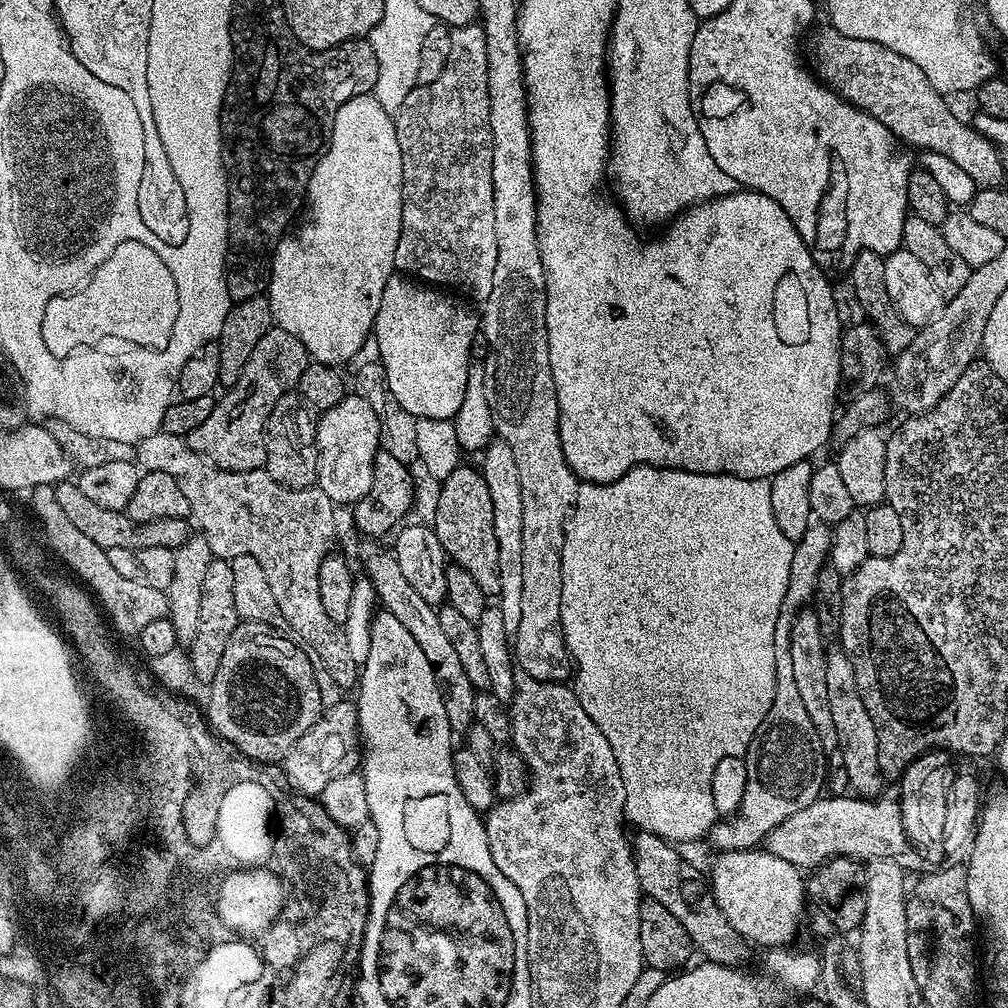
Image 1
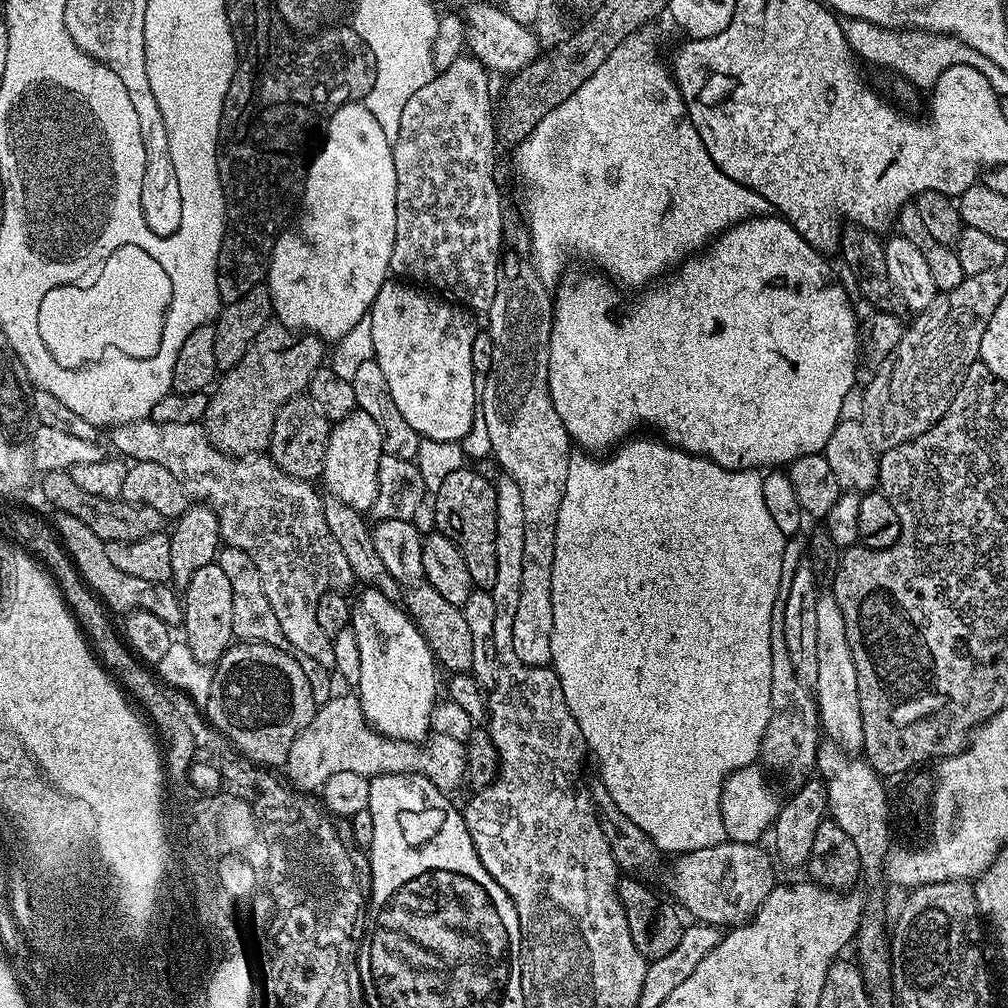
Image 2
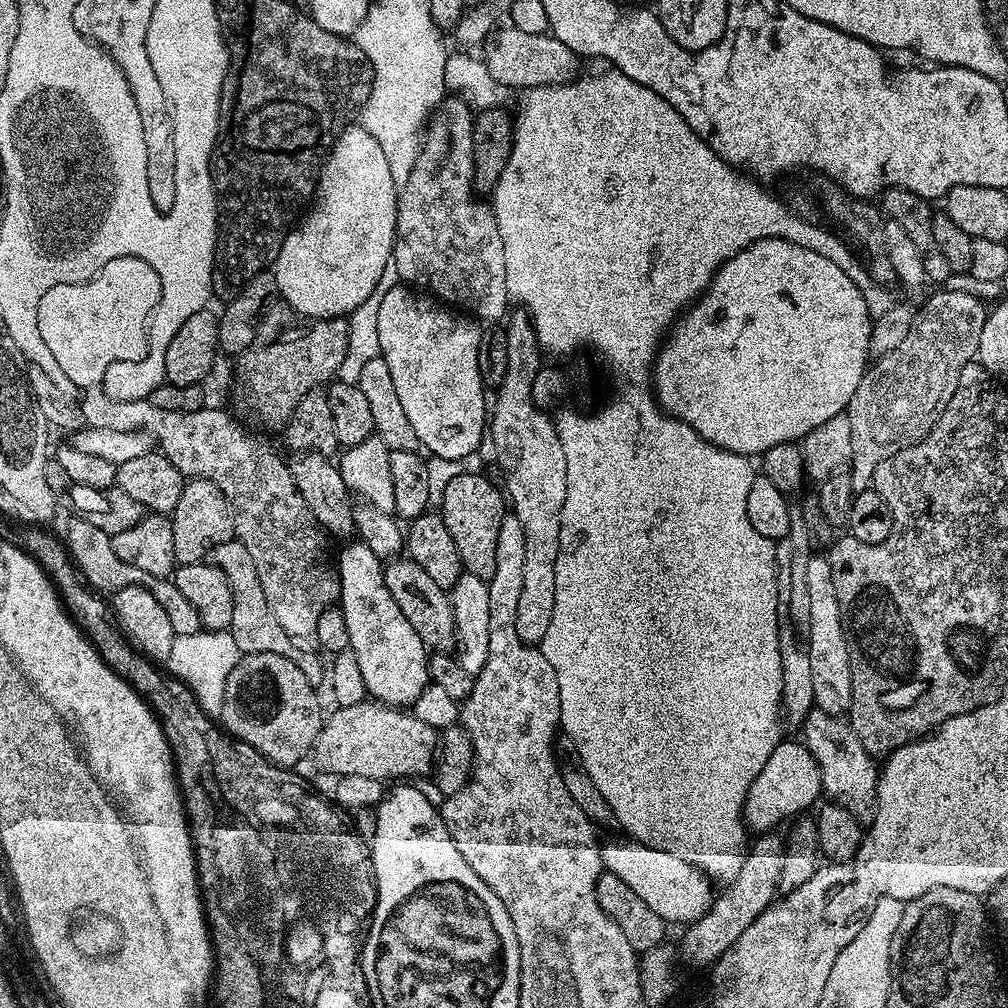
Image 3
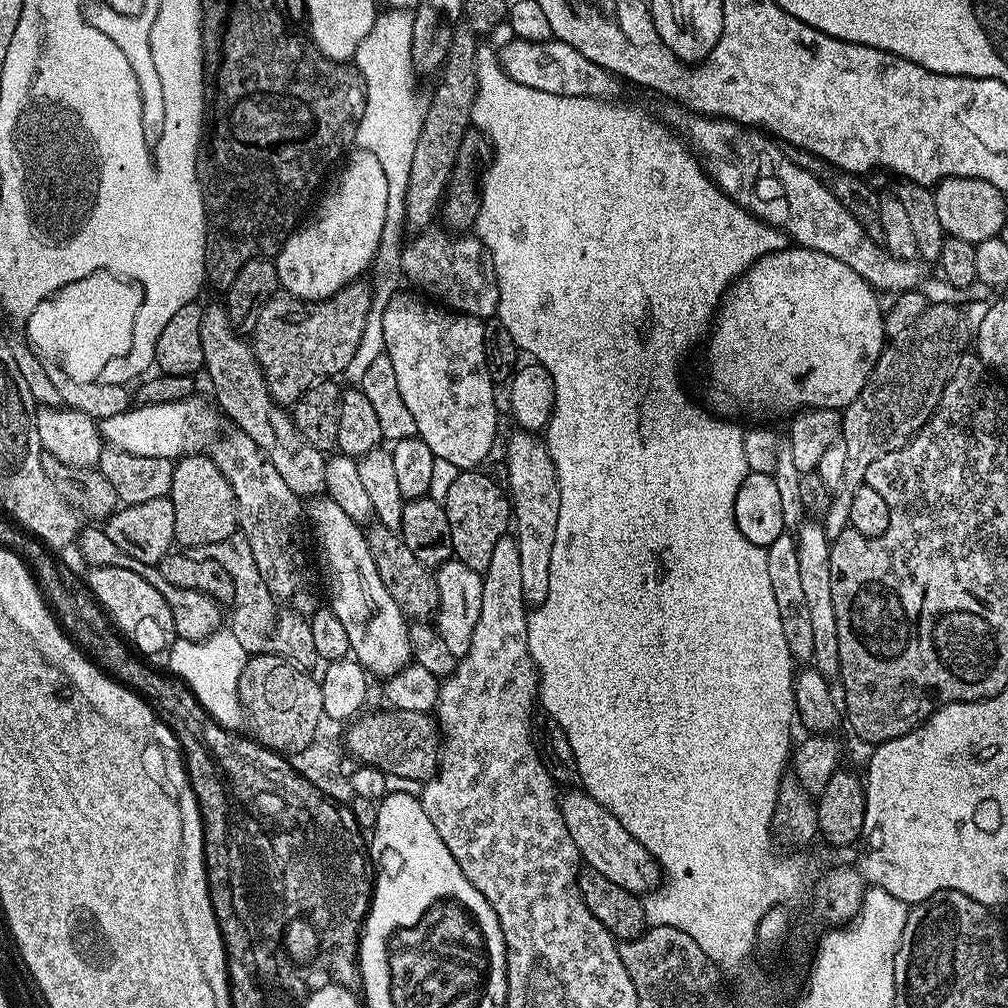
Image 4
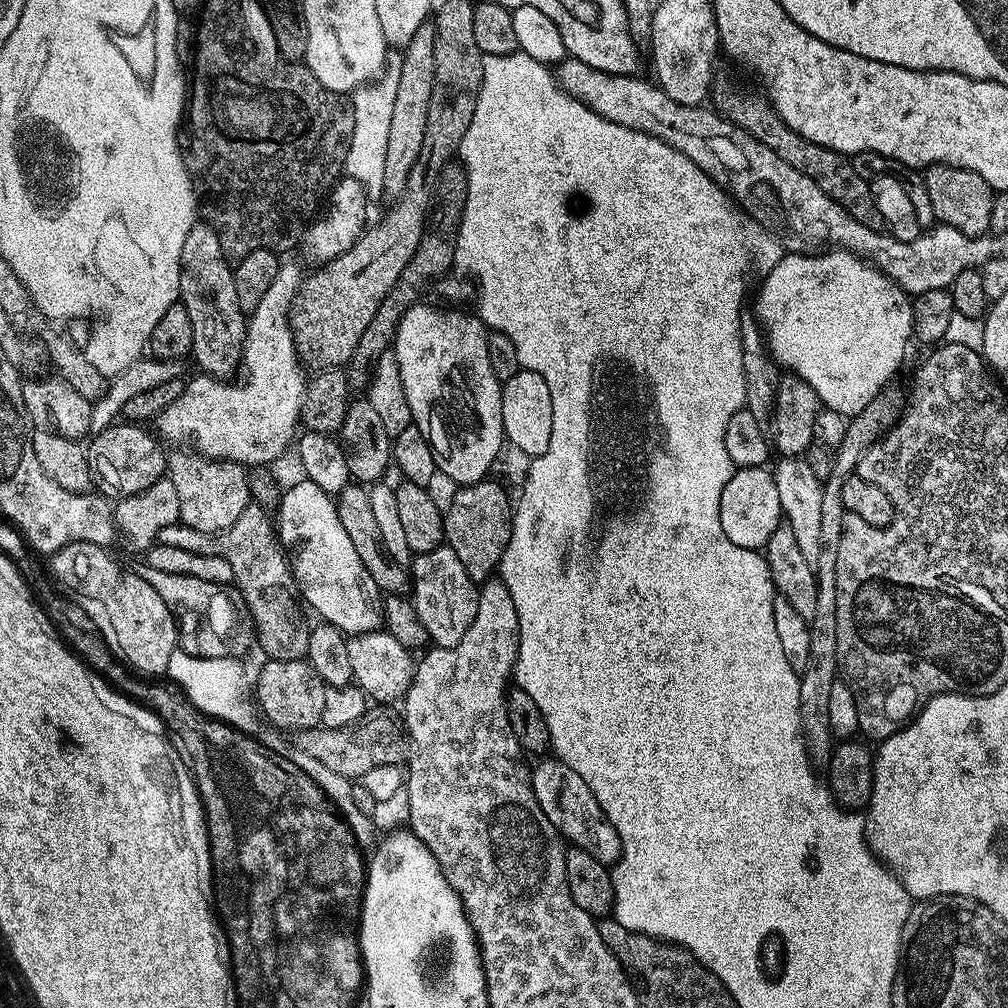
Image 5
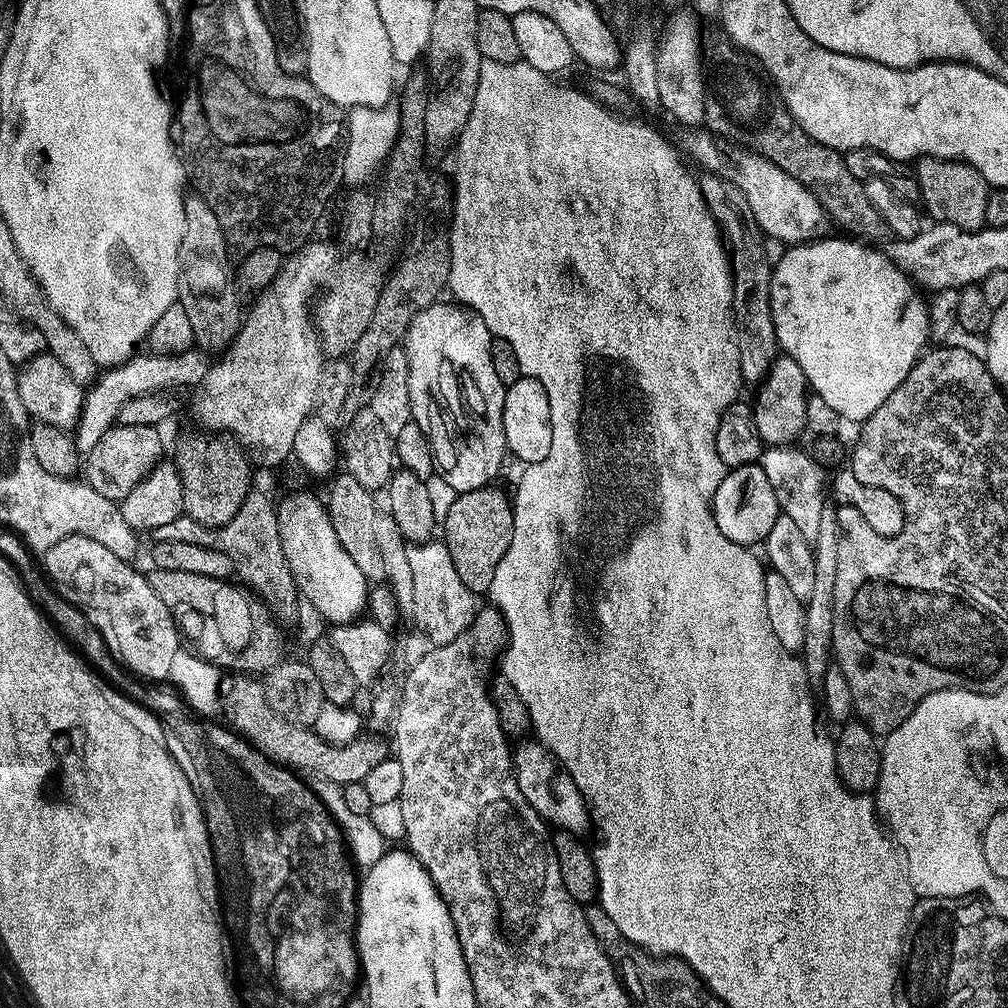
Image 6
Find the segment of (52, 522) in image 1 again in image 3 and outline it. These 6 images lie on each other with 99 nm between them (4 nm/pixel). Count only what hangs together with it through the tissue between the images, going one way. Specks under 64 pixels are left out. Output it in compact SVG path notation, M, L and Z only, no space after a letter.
M71 515L59 517L61 520L58 535L63 540L64 547L67 548L72 559L76 561L76 567L79 568L81 576L97 593L111 594L126 586L142 586L146 590L150 590L150 594L154 594L154 598L158 598L162 610L166 610L178 636L198 634L202 631L198 610L194 610L194 606L190 606L189 600L183 596L182 590L178 590L175 579L146 574L146 570L138 570L138 566L130 566L130 562L122 562L122 558L118 558L118 554L114 554L112 537L108 533L98 530L98 526L94 526L94 522L90 522L85 516Z

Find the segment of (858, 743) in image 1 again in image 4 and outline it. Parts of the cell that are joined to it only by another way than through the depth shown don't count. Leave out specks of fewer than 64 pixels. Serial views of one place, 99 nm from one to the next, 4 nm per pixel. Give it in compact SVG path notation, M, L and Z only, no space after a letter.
M816 518L805 519L804 523L795 529L796 545L798 546L798 575L806 593L806 603L810 609L810 623L814 629L814 650L811 663L823 676L839 677L840 655L838 654L838 618L834 618L834 594L830 590L830 550L832 545L826 536L823 523Z

